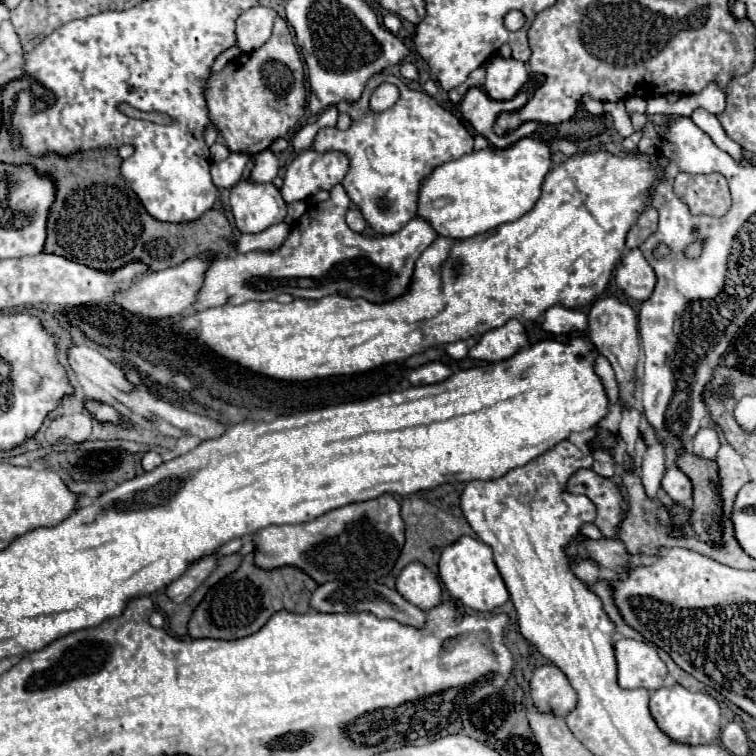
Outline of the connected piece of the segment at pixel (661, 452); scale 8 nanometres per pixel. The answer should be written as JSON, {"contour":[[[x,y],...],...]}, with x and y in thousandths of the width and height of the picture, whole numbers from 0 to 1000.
{"contour":[[[856,563],[851,569],[851,582],[853,582],[856,595],[853,595],[845,627],[848,627],[848,638],[851,638],[856,656],[861,661],[866,661],[872,656],[872,648],[874,648],[874,632],[882,624],[882,619],[880,619],[880,590],[869,579],[864,563]]]}

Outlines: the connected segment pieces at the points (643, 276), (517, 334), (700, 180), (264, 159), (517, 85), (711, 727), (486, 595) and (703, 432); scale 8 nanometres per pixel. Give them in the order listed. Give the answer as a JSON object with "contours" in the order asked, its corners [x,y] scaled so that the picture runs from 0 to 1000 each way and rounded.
{"contours":[[[[845,328],[832,331],[829,339],[821,341],[813,354],[813,373],[837,397],[851,399],[861,392],[861,384],[866,381],[866,360]]],[[[673,423],[663,434],[647,437],[620,463],[620,471],[642,479],[660,479],[676,474],[689,458],[697,455],[697,439],[687,423]]],[[[898,230],[893,235],[893,257],[903,262],[917,283],[956,286],[967,272],[964,246],[956,230]]],[[[348,198],[348,201],[337,204],[335,209],[337,209],[337,217],[335,217],[335,225],[327,233],[327,238],[332,235],[335,241],[361,241],[361,235],[369,228],[369,214],[366,214],[364,204],[358,198]]],[[[652,74],[644,82],[642,122],[655,132],[676,132],[697,108],[697,103],[700,95],[694,90],[694,82],[681,77]]],[[[890,905],[890,907],[877,907],[861,918],[861,931],[858,939],[864,950],[869,952],[872,963],[893,976],[896,981],[909,981],[909,984],[940,984],[951,976],[954,966],[954,937],[951,931],[930,915],[911,915],[909,910]]],[[[610,709],[604,717],[594,720],[583,730],[581,741],[581,765],[589,772],[591,783],[610,796],[612,802],[631,807],[631,810],[652,810],[655,804],[665,802],[673,794],[673,783],[668,778],[668,770],[652,743],[652,728],[623,709]]],[[[930,563],[914,582],[914,598],[925,601],[927,606],[938,606],[938,608],[946,606],[951,590],[954,590],[951,574],[943,563]]]]}

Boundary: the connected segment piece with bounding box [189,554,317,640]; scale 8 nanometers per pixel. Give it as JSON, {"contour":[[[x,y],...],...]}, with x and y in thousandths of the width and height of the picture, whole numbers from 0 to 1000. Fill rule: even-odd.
{"contour":[[[324,733],[319,749],[287,770],[258,804],[250,820],[253,844],[287,844],[287,847],[311,847],[332,841],[351,828],[351,823],[369,807],[403,812],[409,807],[409,791],[419,770],[406,765],[398,754],[390,751],[366,751],[366,754],[343,754],[335,746],[335,733]]]}

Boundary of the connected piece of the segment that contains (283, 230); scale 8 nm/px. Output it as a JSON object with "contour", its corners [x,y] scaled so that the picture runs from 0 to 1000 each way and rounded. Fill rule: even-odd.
{"contour":[[[372,294],[372,296],[361,296],[353,304],[343,307],[343,310],[319,310],[316,312],[316,331],[311,333],[324,333],[324,325],[329,333],[364,333],[374,325],[374,320],[380,317],[385,307],[385,299]]]}

